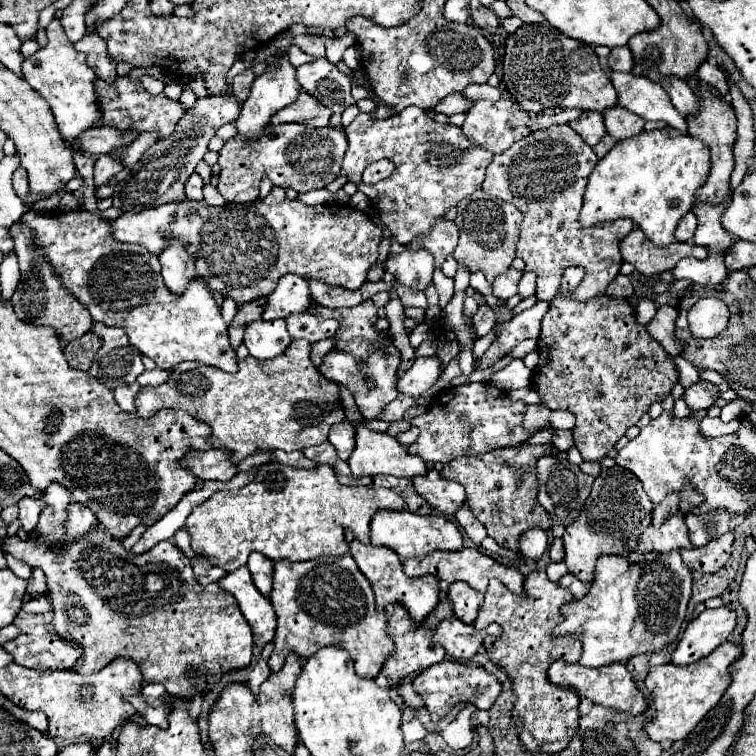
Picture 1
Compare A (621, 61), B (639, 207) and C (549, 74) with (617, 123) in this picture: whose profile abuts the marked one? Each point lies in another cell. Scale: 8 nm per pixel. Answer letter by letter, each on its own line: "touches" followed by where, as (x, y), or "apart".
A: apart
B: touches (631, 136)
C: touches (609, 107)

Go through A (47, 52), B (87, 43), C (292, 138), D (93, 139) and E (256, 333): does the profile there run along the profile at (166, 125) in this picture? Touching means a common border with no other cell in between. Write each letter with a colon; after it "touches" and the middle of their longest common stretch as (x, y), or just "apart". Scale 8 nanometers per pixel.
A: touches (96, 101)
B: touches (106, 81)
C: apart
D: touches (118, 130)
E: apart

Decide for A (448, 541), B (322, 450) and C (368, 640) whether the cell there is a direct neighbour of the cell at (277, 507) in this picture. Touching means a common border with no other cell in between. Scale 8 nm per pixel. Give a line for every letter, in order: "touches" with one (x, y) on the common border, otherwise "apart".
A: touches (384, 508)
B: touches (326, 464)
C: touches (311, 559)

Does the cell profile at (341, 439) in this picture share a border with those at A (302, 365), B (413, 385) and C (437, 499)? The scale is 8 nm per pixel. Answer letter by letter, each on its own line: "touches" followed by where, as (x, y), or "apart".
A: touches (331, 426)
B: apart
C: apart

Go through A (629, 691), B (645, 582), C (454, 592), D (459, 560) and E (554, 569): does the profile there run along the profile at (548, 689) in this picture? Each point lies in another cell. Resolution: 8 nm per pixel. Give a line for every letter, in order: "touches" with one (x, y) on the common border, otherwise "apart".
A: touches (559, 684)
B: touches (568, 633)
C: touches (479, 608)
D: touches (506, 585)
E: touches (549, 577)

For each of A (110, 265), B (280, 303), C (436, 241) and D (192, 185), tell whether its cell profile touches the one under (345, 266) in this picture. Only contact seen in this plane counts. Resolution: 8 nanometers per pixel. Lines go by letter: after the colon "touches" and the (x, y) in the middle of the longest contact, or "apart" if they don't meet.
A: touches (130, 242)
B: touches (283, 276)
C: apart
D: touches (193, 200)

